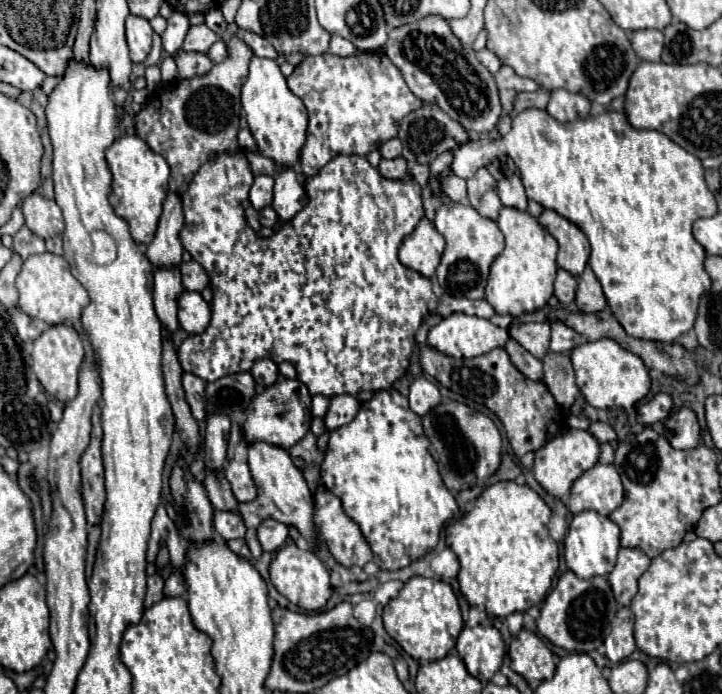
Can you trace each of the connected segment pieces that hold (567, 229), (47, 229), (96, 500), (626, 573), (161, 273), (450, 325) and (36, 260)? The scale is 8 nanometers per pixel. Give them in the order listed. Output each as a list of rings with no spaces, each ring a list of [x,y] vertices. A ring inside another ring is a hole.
[[[543,210],[537,222],[557,240],[559,244],[559,256],[557,264],[567,270],[573,276],[579,276],[589,260],[591,248],[585,238],[585,234],[567,218],[559,216],[553,210]]]
[[[35,192],[33,196],[27,196],[23,200],[21,208],[25,214],[25,226],[39,238],[47,240],[47,238],[63,234],[65,222],[55,200],[47,200]]]
[[[93,410],[93,436],[87,450],[81,456],[81,496],[85,502],[87,524],[97,526],[105,508],[105,476],[103,476],[103,458],[101,458],[101,412]]]
[[[621,548],[613,572],[607,576],[619,606],[629,606],[637,594],[637,580],[649,568],[651,560],[637,548]]]
[[[155,270],[155,290],[153,290],[153,300],[155,300],[155,312],[165,330],[169,334],[175,334],[179,328],[177,322],[177,300],[183,294],[181,286],[181,276],[179,270]]]
[[[455,312],[429,330],[431,348],[453,358],[475,358],[505,346],[509,332],[485,318]]]
[[[49,252],[29,256],[23,262],[23,268],[17,276],[17,290],[19,290],[19,308],[25,310],[25,314],[41,318],[49,324],[79,320],[81,310],[89,304],[89,294],[69,272],[69,264],[65,262],[65,258]]]

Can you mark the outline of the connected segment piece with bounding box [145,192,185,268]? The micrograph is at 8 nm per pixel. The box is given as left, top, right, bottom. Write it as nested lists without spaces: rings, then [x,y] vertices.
[[[177,194],[167,196],[163,204],[163,214],[159,218],[159,226],[155,232],[155,238],[147,246],[145,256],[149,262],[157,266],[179,266],[181,264],[181,254],[183,246],[179,242],[179,230],[183,226],[183,208],[181,208],[181,198]]]

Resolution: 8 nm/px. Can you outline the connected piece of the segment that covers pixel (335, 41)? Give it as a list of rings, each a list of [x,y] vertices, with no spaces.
[[[333,36],[331,38],[331,42],[329,42],[329,50],[327,50],[329,54],[333,54],[333,56],[349,56],[349,54],[355,54],[357,52],[357,48],[349,42],[349,40],[345,40],[345,38],[341,38],[341,36]]]

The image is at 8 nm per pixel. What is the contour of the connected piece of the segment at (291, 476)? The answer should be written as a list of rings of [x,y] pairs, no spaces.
[[[267,442],[247,444],[247,454],[249,454],[247,462],[249,462],[249,468],[251,468],[251,474],[253,474],[253,480],[255,480],[255,486],[257,486],[259,494],[253,502],[239,504],[238,510],[241,512],[243,520],[245,520],[245,526],[247,526],[245,540],[249,544],[251,556],[255,560],[259,558],[259,546],[257,546],[255,530],[267,518],[279,520],[283,524],[293,524],[301,532],[301,536],[307,538],[309,544],[313,544],[313,538],[317,536],[315,526],[313,526],[313,498],[311,498],[311,492],[305,484],[305,478],[303,478],[301,470],[291,460],[291,454],[285,448],[273,446],[273,444],[267,444]]]

